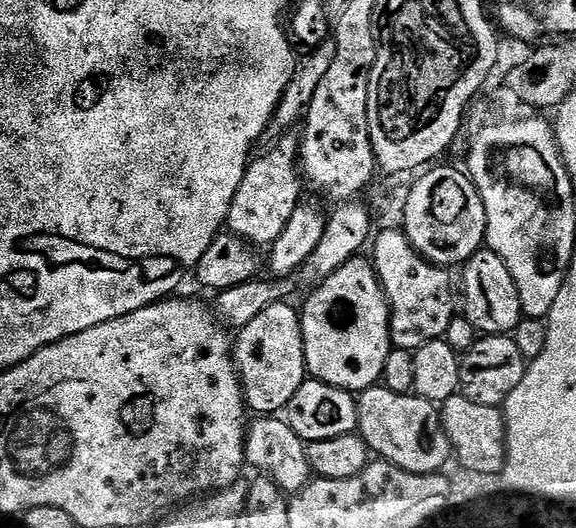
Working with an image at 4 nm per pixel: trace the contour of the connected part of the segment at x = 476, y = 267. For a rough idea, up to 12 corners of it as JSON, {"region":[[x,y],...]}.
{"region":[[491,250],[460,268],[463,317],[481,335],[523,323],[515,283]]}

